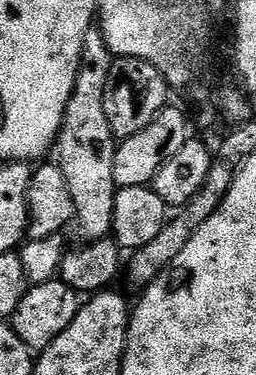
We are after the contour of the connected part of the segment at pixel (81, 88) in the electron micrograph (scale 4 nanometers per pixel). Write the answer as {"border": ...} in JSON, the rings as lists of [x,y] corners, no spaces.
{"border":[[[94,26],[87,30],[87,38],[83,38],[81,64],[78,66],[75,88],[65,107],[65,117],[61,123],[61,131],[57,133],[55,156],[63,170],[63,178],[67,178],[67,190],[71,190],[71,202],[75,217],[75,228],[81,231],[81,240],[92,242],[106,239],[113,230],[113,159],[117,153],[118,141],[115,139],[111,126],[107,122],[107,114],[103,114],[103,94],[107,90],[107,78],[111,74],[114,55],[110,52],[107,42],[101,37],[100,27]]]}

